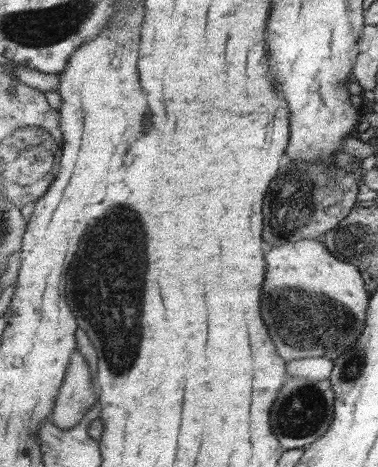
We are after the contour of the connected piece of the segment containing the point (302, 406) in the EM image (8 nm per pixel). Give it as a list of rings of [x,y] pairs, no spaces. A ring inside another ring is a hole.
[[[292,376],[271,406],[271,432],[280,440],[285,451],[305,448],[328,433],[334,420],[334,413],[335,394],[329,379],[311,382],[306,378]]]

